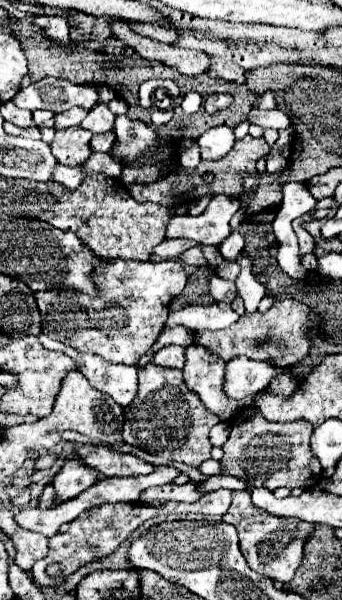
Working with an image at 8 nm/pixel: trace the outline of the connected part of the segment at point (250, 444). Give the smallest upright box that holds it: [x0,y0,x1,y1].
[219,407,323,491]

